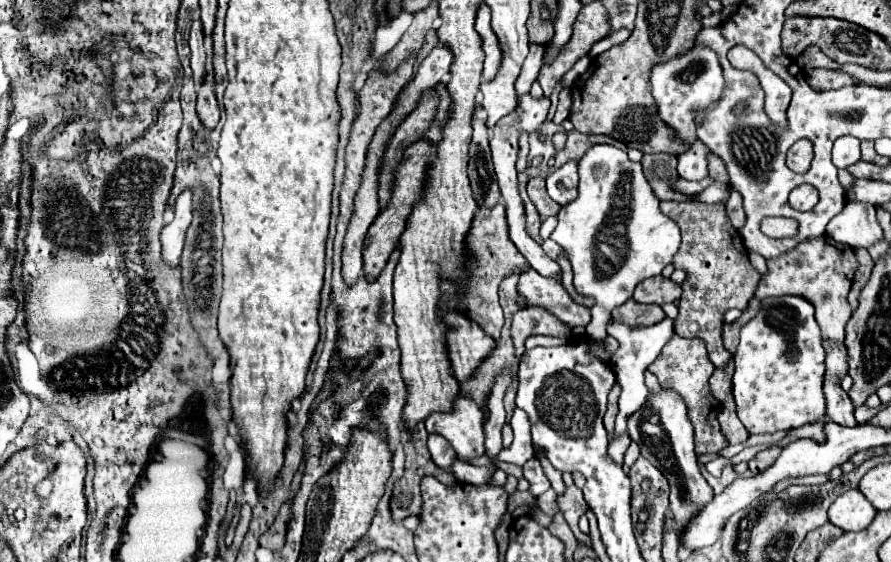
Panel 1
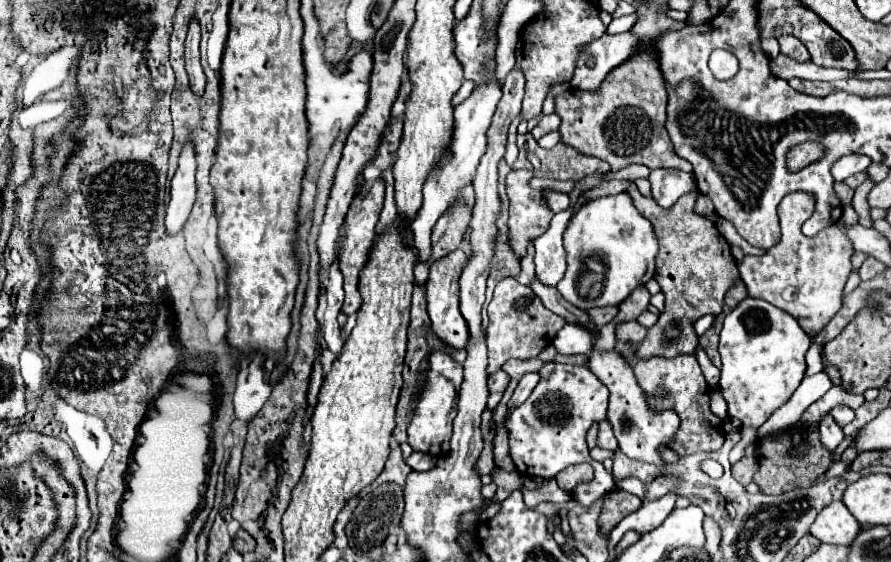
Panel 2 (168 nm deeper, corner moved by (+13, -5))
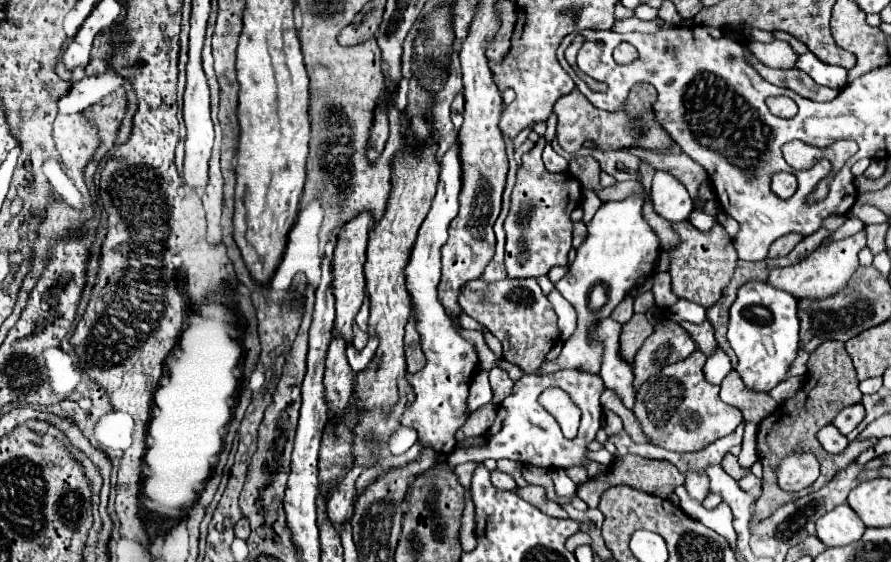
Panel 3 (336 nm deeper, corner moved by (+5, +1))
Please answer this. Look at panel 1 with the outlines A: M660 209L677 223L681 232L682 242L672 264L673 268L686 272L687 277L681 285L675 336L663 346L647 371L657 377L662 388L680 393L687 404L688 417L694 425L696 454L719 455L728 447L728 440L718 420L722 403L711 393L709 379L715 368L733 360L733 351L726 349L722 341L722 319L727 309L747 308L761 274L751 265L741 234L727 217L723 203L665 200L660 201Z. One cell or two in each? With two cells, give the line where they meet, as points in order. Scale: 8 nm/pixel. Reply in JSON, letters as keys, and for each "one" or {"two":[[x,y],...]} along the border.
{"A":{"two":[[675,335],[701,339],[708,358],[715,367]]}}

